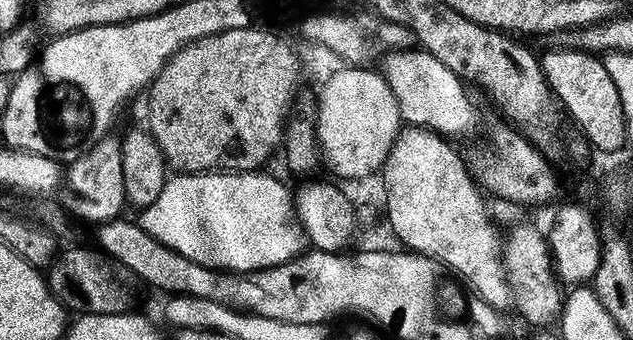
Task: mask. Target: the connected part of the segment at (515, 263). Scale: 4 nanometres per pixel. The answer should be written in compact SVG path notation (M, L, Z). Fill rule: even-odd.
M515 228L503 241L503 269L511 287L514 307L531 324L551 320L560 315L565 299L561 281L555 274L548 237L535 228Z

